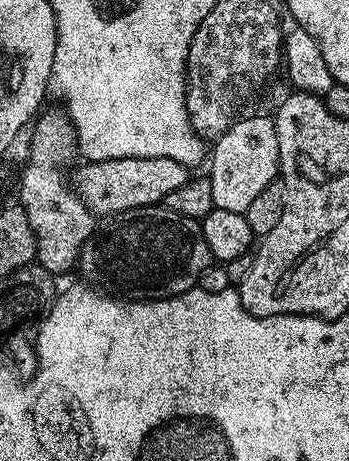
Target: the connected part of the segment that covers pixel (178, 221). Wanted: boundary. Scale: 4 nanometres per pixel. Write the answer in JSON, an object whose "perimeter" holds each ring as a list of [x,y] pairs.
{"perimeter":[[[164,205],[140,207],[123,213],[106,215],[93,228],[93,235],[85,242],[77,258],[76,270],[86,284],[104,288],[106,292],[130,301],[167,299],[170,295],[181,295],[197,287],[197,278],[203,269],[211,266],[207,241],[203,241],[200,222],[191,217],[167,210]]]}

